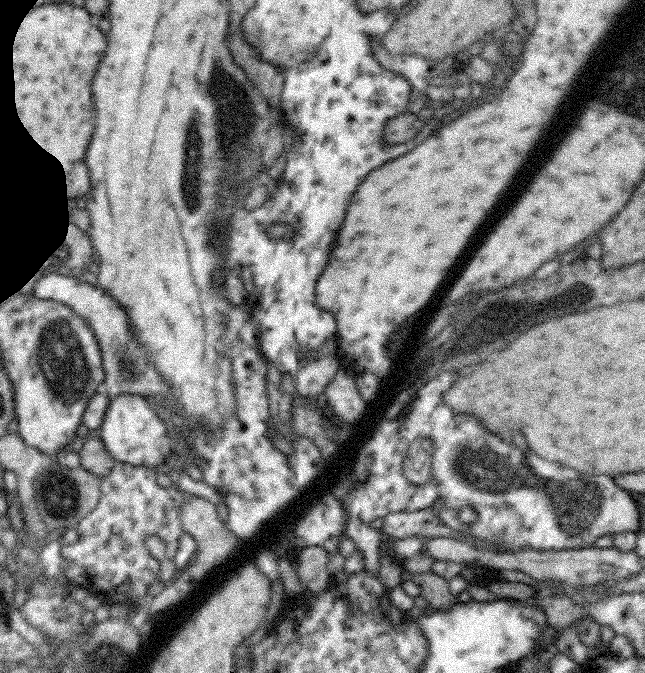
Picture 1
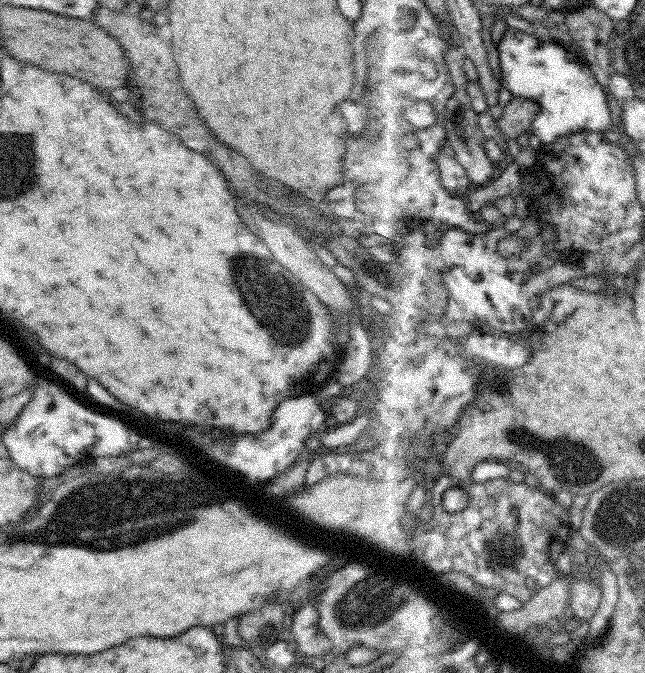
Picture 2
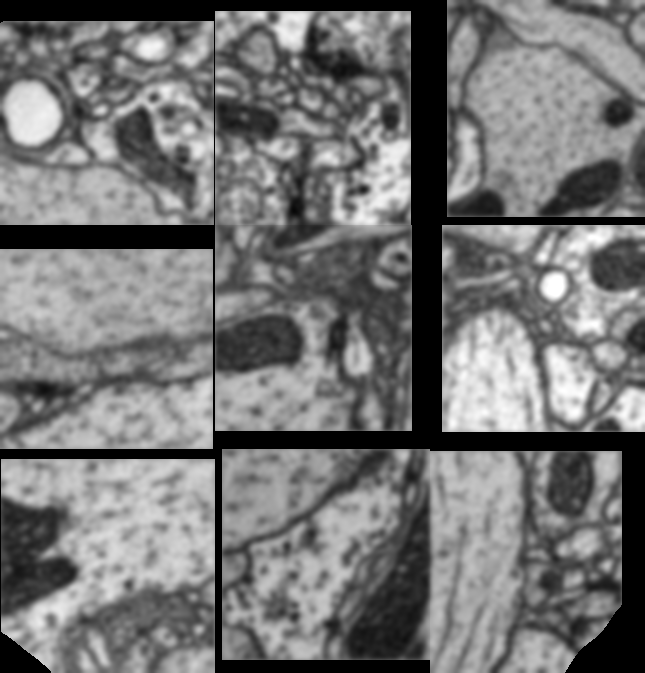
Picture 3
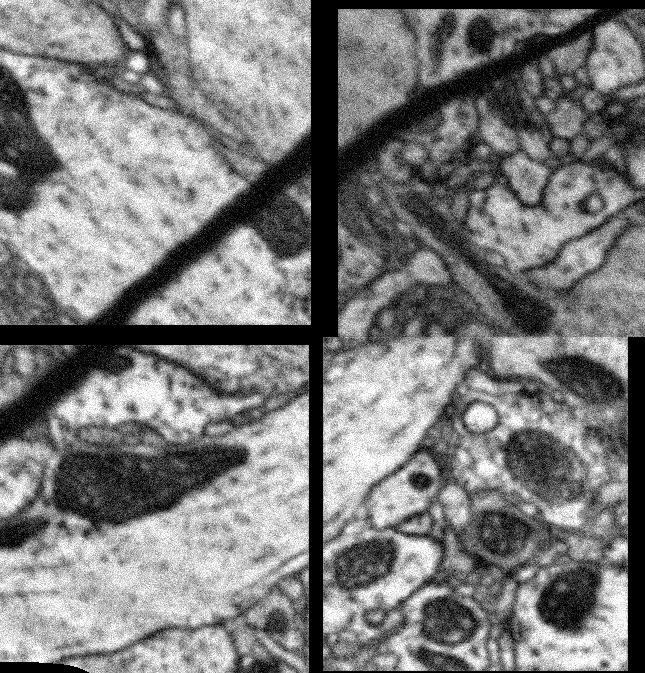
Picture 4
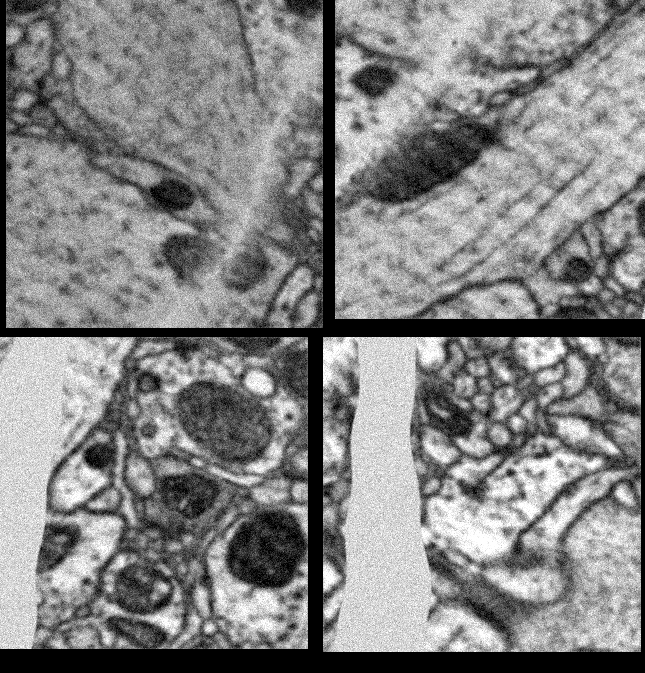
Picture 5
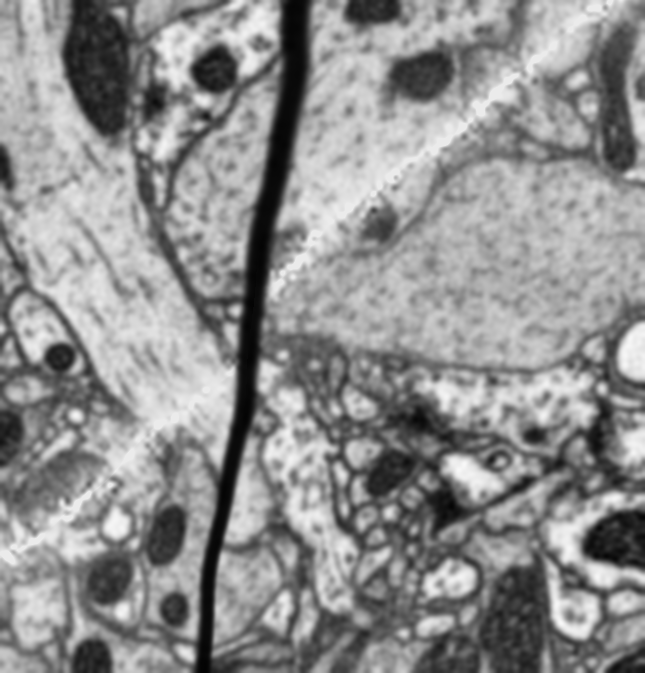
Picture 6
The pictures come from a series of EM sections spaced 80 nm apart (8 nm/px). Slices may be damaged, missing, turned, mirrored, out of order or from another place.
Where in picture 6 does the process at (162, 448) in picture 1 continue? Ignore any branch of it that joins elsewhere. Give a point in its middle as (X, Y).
(47, 347)

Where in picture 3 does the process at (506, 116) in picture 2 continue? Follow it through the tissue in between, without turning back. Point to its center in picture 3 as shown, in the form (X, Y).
(257, 51)

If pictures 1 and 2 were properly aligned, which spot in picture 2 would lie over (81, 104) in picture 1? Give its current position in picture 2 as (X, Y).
(120, 655)

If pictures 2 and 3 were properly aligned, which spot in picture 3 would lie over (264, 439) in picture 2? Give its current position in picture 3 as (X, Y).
(354, 408)

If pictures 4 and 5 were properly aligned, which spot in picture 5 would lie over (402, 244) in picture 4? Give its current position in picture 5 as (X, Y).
(313, 239)

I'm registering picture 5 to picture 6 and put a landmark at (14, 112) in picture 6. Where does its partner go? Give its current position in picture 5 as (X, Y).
(473, 231)

